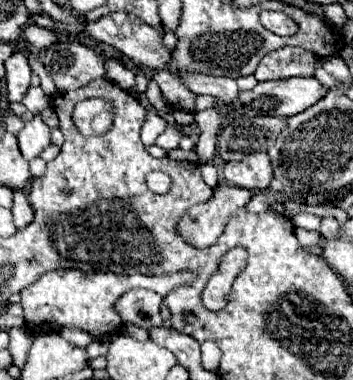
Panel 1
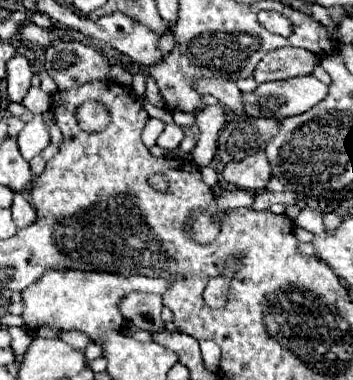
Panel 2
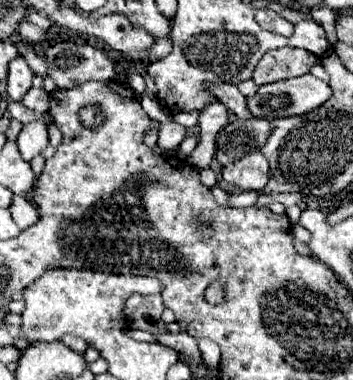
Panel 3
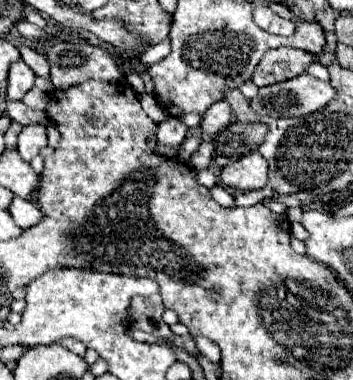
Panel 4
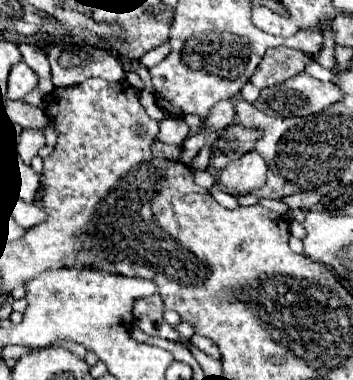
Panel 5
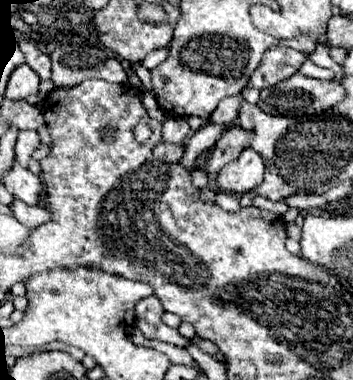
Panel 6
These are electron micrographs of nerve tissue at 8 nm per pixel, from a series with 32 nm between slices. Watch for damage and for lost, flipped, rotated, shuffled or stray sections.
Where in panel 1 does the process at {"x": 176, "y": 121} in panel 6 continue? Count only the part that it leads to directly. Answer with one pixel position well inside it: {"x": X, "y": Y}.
{"x": 170, "y": 139}

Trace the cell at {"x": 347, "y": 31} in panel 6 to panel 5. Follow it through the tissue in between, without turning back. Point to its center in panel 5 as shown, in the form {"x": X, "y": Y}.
{"x": 351, "y": 32}

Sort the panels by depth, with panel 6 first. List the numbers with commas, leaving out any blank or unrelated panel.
6, 5, 4, 3, 2, 1

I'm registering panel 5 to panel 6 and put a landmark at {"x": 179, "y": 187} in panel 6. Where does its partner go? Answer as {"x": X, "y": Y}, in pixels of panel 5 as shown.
{"x": 179, "y": 186}

